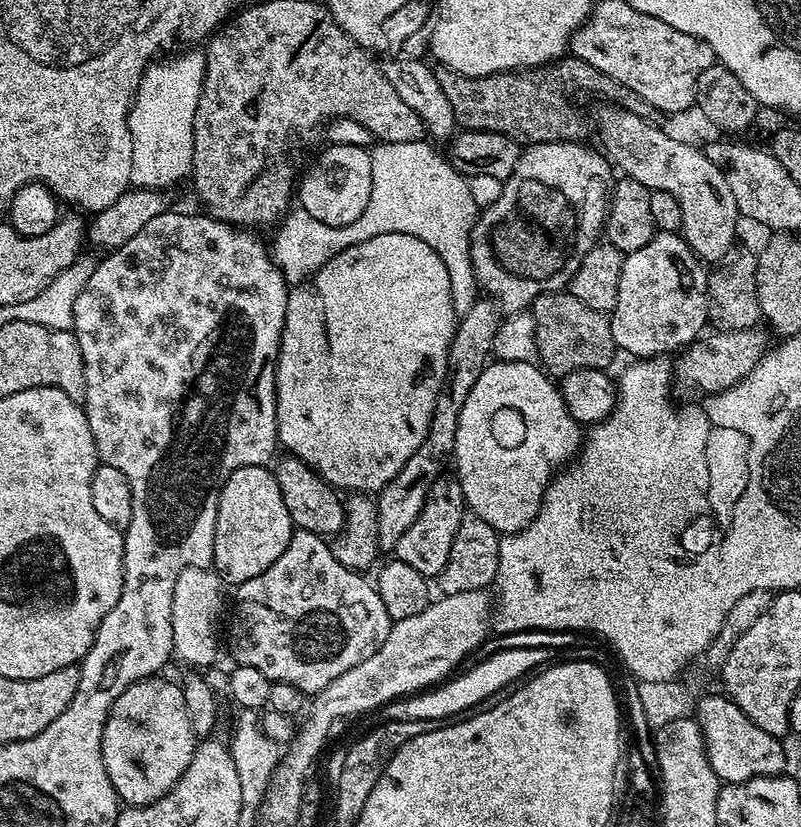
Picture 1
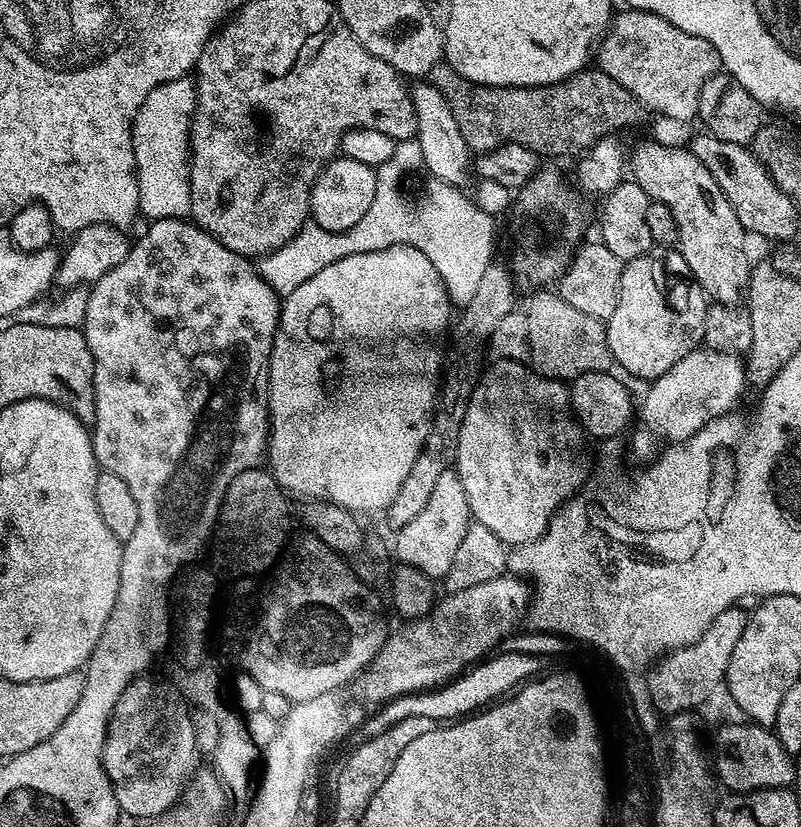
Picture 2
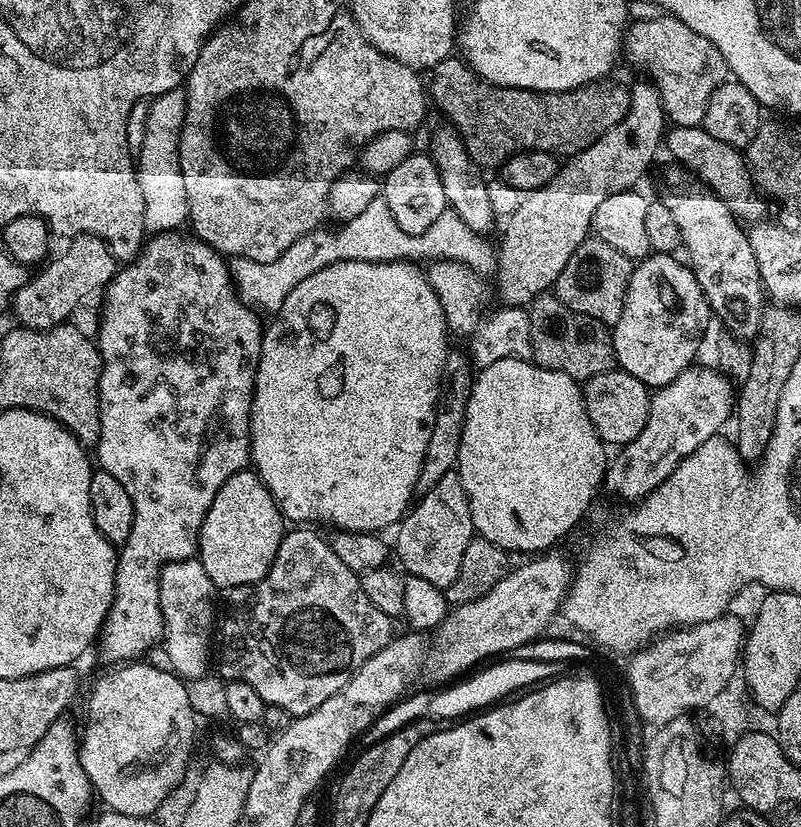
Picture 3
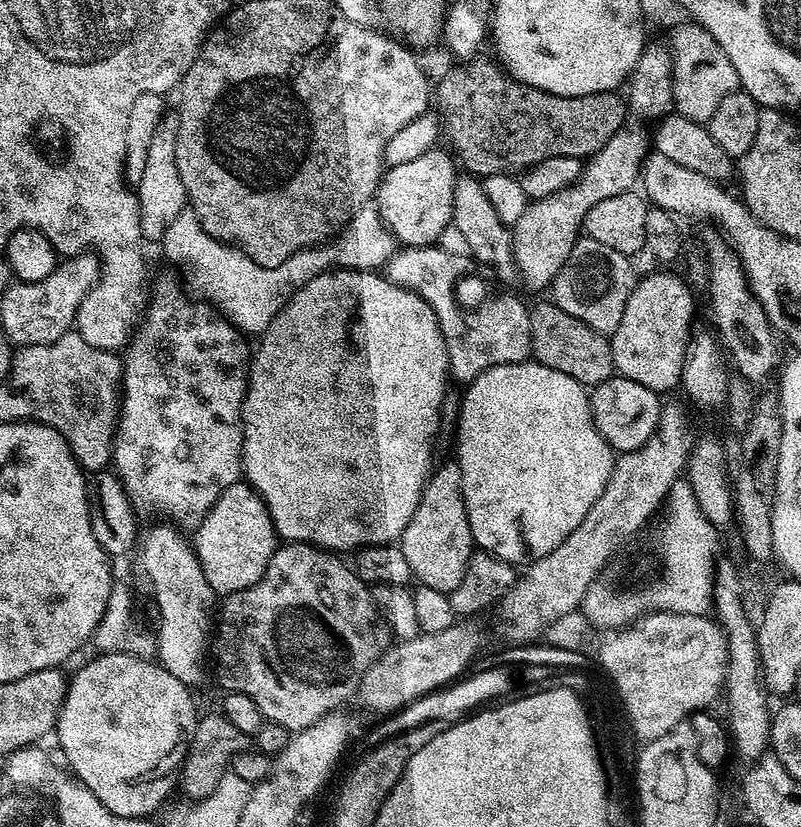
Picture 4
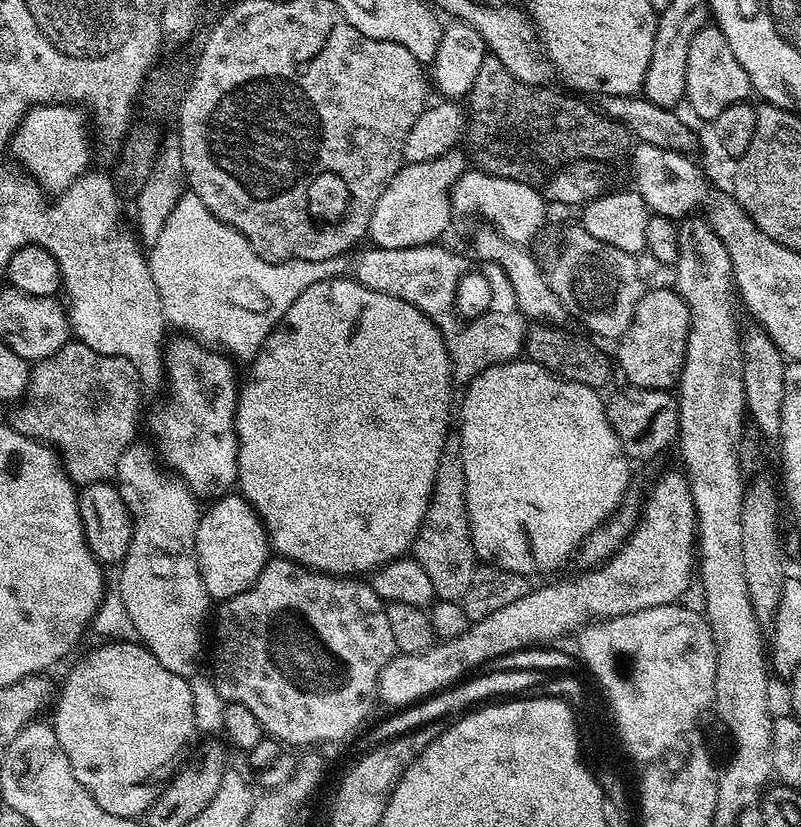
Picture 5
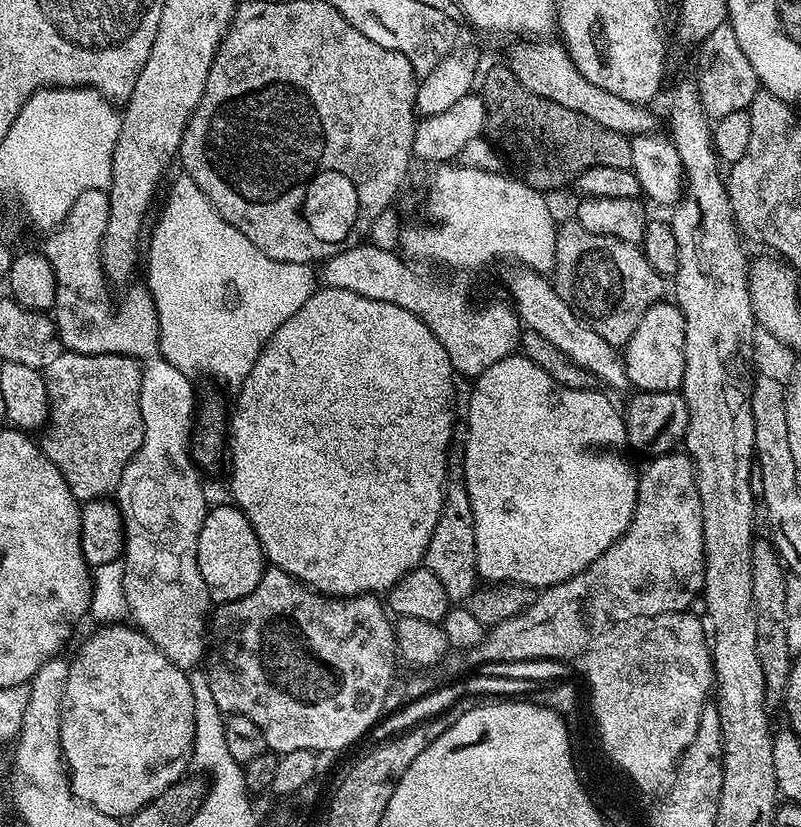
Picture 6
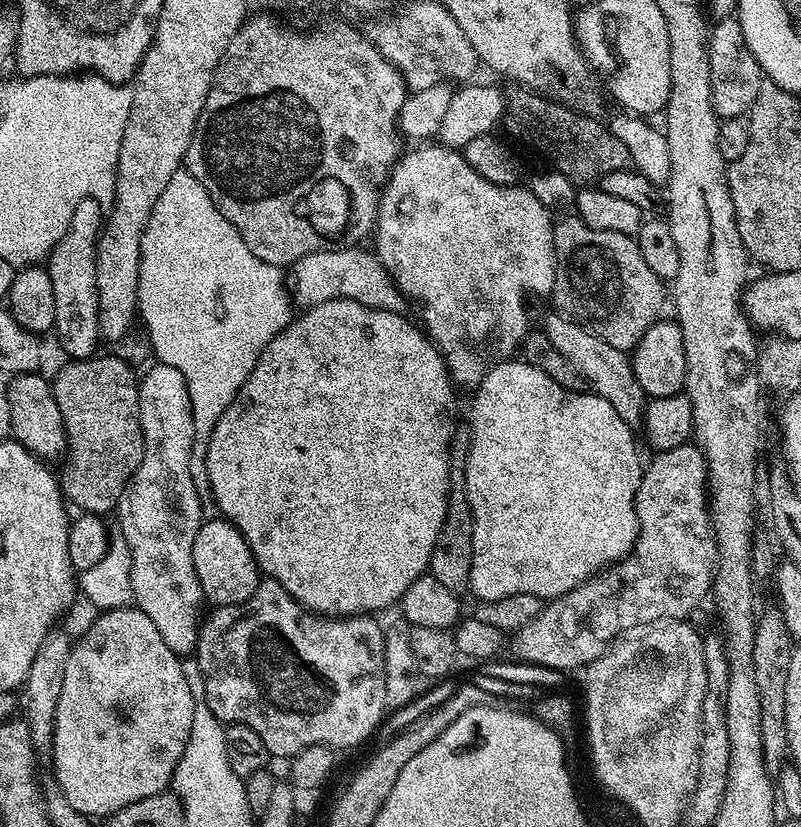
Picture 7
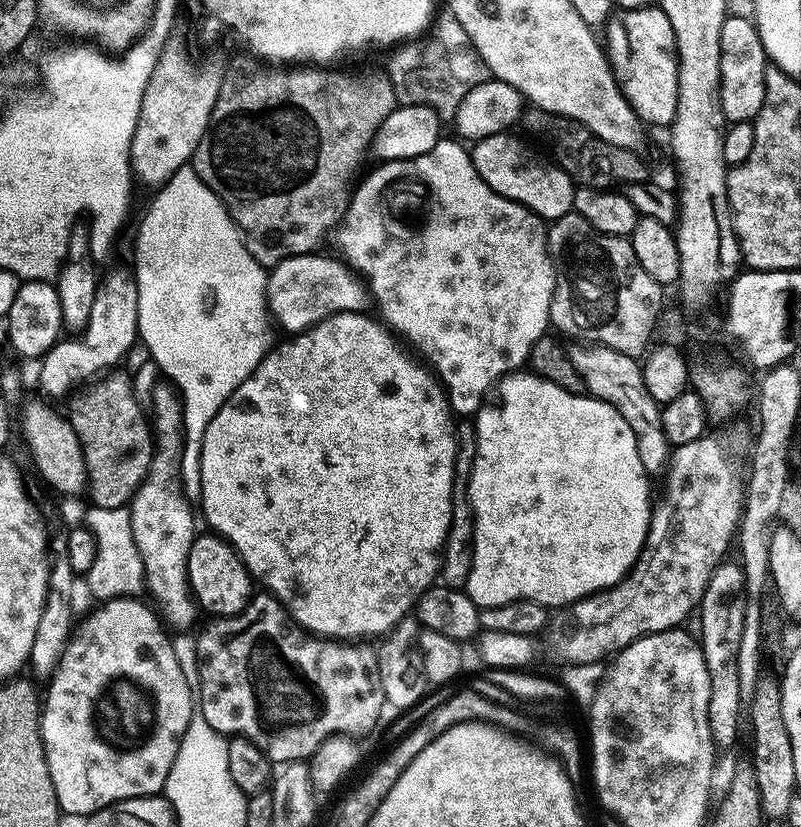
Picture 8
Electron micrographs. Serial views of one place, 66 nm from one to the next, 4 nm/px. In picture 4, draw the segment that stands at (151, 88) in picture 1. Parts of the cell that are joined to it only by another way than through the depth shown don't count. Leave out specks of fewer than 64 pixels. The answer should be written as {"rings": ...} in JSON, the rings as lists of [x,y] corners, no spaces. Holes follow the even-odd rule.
{"rings":[[[170,114],[152,132],[148,149],[144,152],[144,169],[140,172],[140,188],[135,189],[140,203],[140,221],[145,241],[163,241],[166,230],[178,214],[185,211],[188,195],[178,174],[178,162],[174,158],[174,146],[178,142],[178,115]]]}

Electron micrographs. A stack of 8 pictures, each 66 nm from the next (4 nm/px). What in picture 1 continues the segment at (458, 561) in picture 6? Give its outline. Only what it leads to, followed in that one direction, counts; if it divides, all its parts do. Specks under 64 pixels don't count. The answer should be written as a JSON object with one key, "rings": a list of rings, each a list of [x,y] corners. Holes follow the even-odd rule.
{"rings":[[[441,474],[434,482],[426,502],[422,506],[422,514],[414,518],[414,526],[398,538],[394,549],[395,559],[406,562],[406,566],[414,566],[418,574],[429,578],[439,577],[446,566],[446,558],[450,558],[450,546],[454,546],[454,534],[458,534],[458,526],[466,514],[466,505],[460,481],[452,474]]]}

